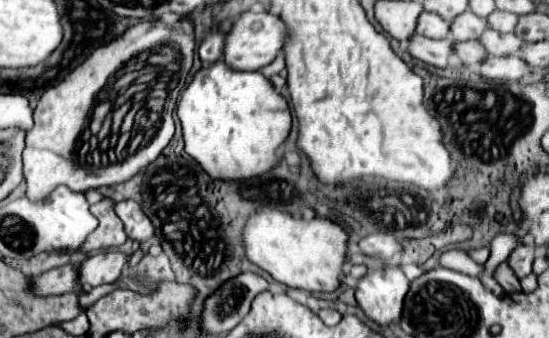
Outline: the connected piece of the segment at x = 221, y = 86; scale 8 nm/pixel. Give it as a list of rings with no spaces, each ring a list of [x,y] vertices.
[[[224,63],[202,67],[180,93],[178,119],[184,133],[184,151],[212,177],[240,181],[264,175],[276,167],[276,151],[292,129],[286,99],[258,71],[232,71]]]

